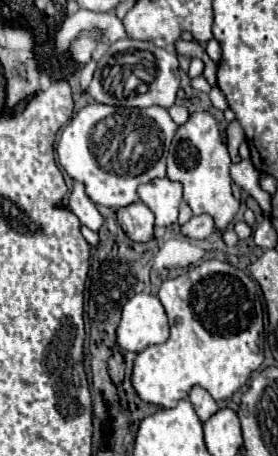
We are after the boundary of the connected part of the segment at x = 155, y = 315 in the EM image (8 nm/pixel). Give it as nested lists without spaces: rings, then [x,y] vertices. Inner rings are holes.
[[[137,293],[121,313],[117,343],[125,351],[141,353],[145,347],[163,343],[169,337],[169,319],[157,295]]]

